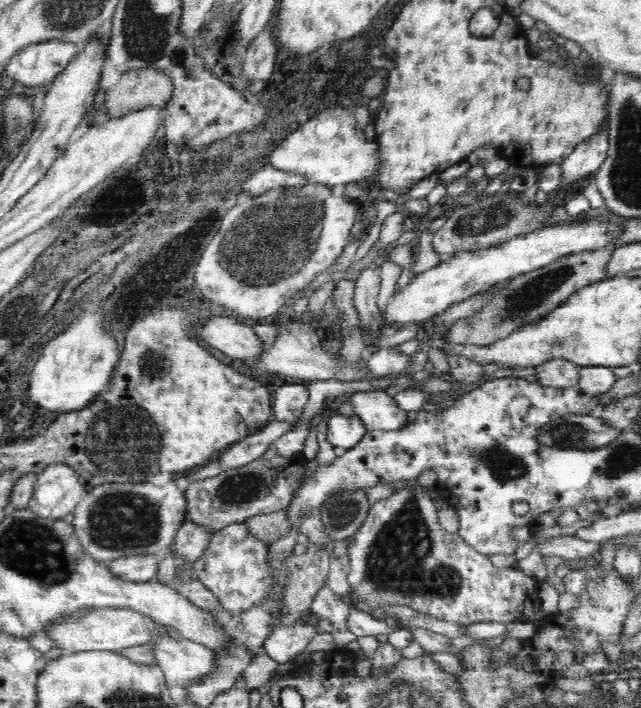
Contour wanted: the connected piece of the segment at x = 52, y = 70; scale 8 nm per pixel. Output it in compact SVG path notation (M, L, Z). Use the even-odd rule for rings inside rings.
M56 39L32 44L19 50L8 63L6 74L14 80L20 87L37 87L38 85L49 85L54 77L66 66L66 63L77 53L74 44L57 41Z

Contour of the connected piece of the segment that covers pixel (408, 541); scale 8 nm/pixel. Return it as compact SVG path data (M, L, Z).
M415 484L414 488L397 490L391 498L370 506L362 526L347 546L347 582L350 590L355 590L354 602L362 600L376 613L388 603L406 605L437 620L462 625L481 620L507 625L526 621L536 624L538 620L534 616L540 611L538 591L541 582L520 568L472 550L458 535L446 532L439 523L438 510L428 492L428 488Z

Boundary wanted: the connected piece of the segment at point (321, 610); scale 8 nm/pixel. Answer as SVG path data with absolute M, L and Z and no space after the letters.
M328 584L324 585L314 597L310 612L328 620L336 630L349 630L348 616L353 604L345 604L341 597L335 595Z

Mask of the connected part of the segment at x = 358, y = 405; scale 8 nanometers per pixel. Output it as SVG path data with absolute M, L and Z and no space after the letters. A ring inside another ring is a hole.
M368 390L358 392L350 399L355 407L355 415L366 422L368 430L394 431L405 428L408 423L408 412L400 410L396 401L387 390Z

